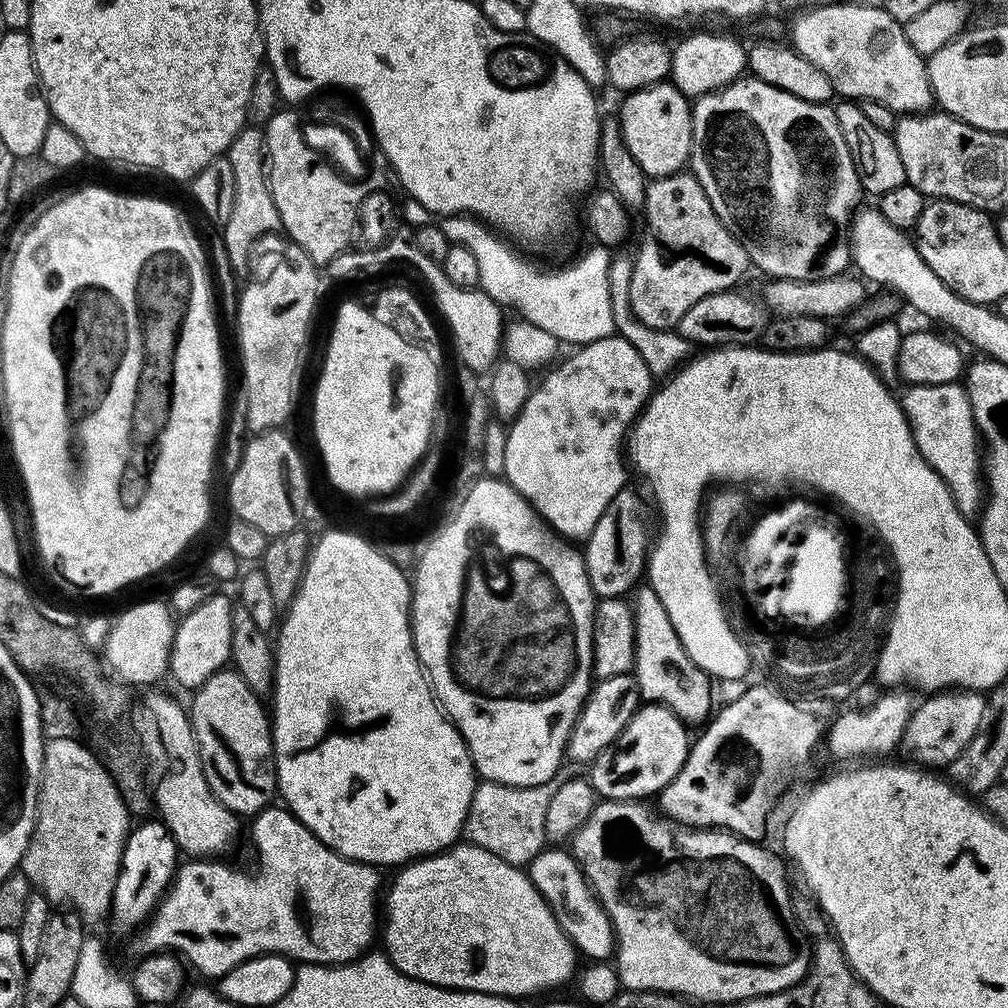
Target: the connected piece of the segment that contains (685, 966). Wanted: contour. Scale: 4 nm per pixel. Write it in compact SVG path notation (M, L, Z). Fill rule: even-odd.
M601 799L570 841L573 858L584 871L592 893L600 899L600 904L606 910L612 928L616 931L614 967L616 973L620 975L621 985L630 992L634 990L665 992L689 1002L697 1000L700 1004L732 1004L732 1006L739 1005L741 1000L752 1000L755 996L769 996L794 987L808 973L808 967L812 964L813 949L810 944L808 948L810 940L798 919L797 909L792 909L792 896L788 893L788 880L784 877L785 861L779 855L776 857L770 849L763 848L763 843L744 840L732 831L724 831L722 828L685 827L668 818L659 820L646 805L647 803L638 800Z

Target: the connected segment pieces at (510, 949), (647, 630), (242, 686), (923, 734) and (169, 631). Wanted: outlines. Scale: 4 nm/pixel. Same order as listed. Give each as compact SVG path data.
M457 842L443 852L435 856L425 856L411 861L399 869L400 872L392 880L392 885L387 885L382 896L382 951L388 957L389 962L402 974L406 974L415 980L421 980L427 984L433 984L439 988L456 988L459 992L481 992L491 996L507 996L509 998L521 998L520 996L532 996L535 992L548 992L559 984L564 984L568 979L575 977L578 972L578 953L572 940L560 928L552 908L538 894L532 879L528 877L523 867L507 864L497 854L479 848L469 842Z
M637 587L634 592L635 596L636 600L633 599L631 601L632 617L634 618L634 626L636 627L634 675L636 684L640 688L641 697L648 702L665 704L679 720L684 721L685 725L693 726L692 724L698 723L699 720L702 720L701 722L707 721L714 708L714 705L712 706L713 681L710 679L708 673L703 672L692 661L690 654L686 654L686 650L682 646L682 642L670 622L670 614L666 614L666 606L662 606L658 594L654 594L652 587Z
M221 670L199 688L195 689L190 704L190 719L192 735L196 738L196 749L202 762L202 770L206 774L206 782L210 790L232 812L248 818L261 812L273 803L272 795L277 795L276 766L272 754L272 733L270 731L270 716L262 705L261 697L257 696L250 686L246 686L246 678L235 670Z
M945 690L937 692L924 698L924 701L917 703L912 709L912 717L906 726L906 730L900 739L899 751L905 752L907 759L913 765L929 770L944 770L949 764L958 758L970 746L970 742L979 734L984 727L984 715L988 712L988 701L981 693L969 692L967 690Z
M144 600L126 609L112 620L112 629L102 647L103 663L115 679L131 686L154 683L163 672L165 675L169 671L176 625L174 613L165 601L163 604L160 600Z

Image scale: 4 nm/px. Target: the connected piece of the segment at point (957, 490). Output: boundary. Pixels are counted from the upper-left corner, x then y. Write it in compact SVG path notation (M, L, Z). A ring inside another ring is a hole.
M963 383L916 385L904 388L902 407L908 429L922 458L942 478L958 510L972 518L986 500L986 481L982 475L982 441L970 406L968 389Z

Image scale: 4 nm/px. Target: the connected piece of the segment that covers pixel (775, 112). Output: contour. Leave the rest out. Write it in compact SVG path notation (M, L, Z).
M751 74L735 80L725 88L719 88L716 92L697 96L692 104L690 171L702 186L702 190L706 190L706 198L710 198L710 206L714 206L714 214L718 214L722 223L743 242L751 267L761 268L766 274L765 277L777 280L810 280L819 276L838 276L847 269L844 267L849 267L852 259L850 225L854 213L861 207L862 189L856 163L850 154L850 146L846 146L842 126L838 126L835 107L794 98L794 94L786 94L786 90L778 90L778 86L770 86Z

